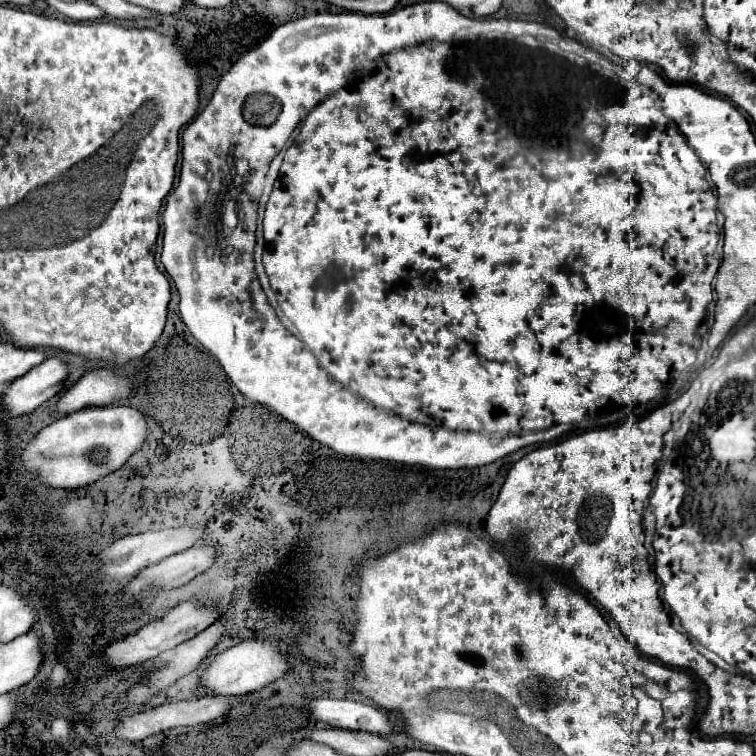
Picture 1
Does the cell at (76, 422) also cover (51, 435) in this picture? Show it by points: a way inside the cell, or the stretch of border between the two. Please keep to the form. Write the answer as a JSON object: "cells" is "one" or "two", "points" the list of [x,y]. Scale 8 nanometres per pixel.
{"cells":"one","points":[[63,428]]}

